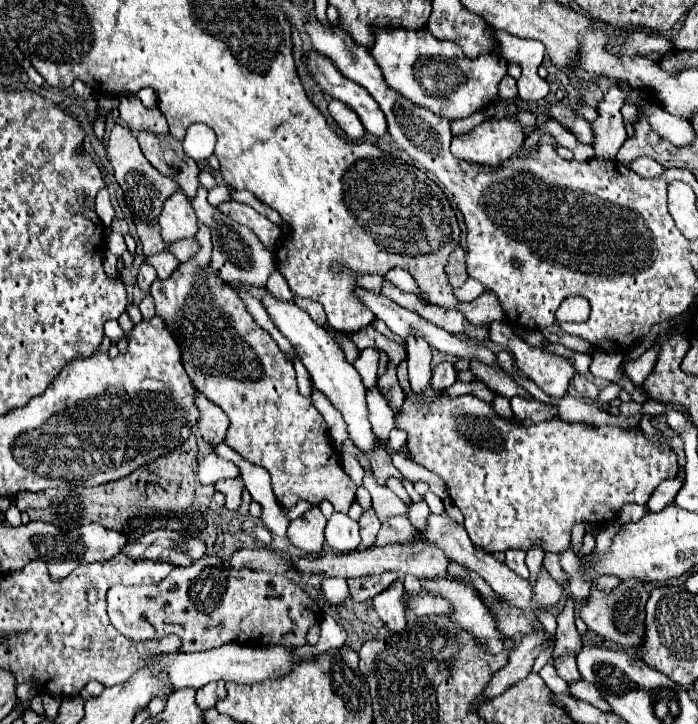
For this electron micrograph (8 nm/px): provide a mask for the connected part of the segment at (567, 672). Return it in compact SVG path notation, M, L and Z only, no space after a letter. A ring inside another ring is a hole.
M567 654L567 656L561 656L557 658L555 662L555 668L557 668L557 674L565 680L565 682L575 682L579 680L579 670L577 670L577 664L575 664L575 654Z

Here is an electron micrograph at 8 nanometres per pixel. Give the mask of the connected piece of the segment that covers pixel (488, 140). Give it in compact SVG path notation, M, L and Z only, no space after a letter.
M485 120L471 132L453 136L451 154L467 162L499 166L521 148L523 140L525 134L517 120Z

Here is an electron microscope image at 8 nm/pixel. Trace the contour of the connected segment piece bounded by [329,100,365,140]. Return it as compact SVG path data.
M331 100L329 102L329 114L333 116L333 120L341 126L341 130L351 138L351 140L357 140L365 134L365 128L359 120L359 116L343 102L337 102L337 100Z

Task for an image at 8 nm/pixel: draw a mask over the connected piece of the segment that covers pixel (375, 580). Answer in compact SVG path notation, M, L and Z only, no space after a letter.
M383 572L379 576L363 576L363 578L349 578L349 592L351 598L357 602L365 602L381 594L387 586L391 586L399 578L397 572Z

